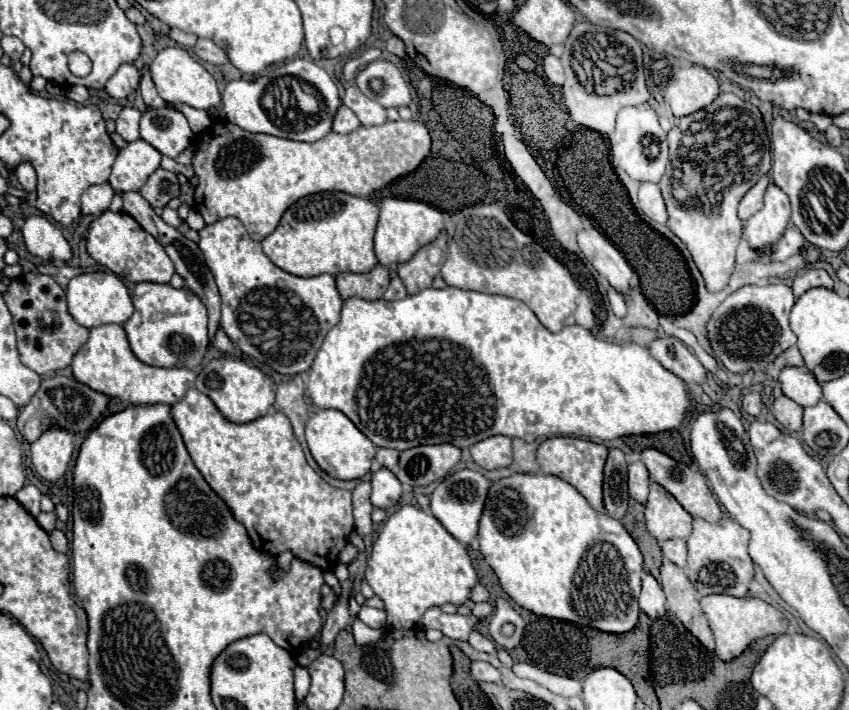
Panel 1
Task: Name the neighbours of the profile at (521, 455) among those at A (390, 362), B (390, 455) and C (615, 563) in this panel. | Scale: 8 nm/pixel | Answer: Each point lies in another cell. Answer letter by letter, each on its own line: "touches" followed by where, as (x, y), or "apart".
A: touches (524, 439)
B: apart
C: touches (514, 473)

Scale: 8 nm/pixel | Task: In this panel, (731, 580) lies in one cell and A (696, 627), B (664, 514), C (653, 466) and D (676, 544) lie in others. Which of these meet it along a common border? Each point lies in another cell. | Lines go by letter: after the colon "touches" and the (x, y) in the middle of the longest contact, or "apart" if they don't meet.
A: touches (691, 582)
B: touches (691, 528)
C: touches (707, 520)
D: touches (686, 553)

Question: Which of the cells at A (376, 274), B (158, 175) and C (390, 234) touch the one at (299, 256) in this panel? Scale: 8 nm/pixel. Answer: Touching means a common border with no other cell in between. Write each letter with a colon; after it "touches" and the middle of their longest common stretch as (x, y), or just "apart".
A: touches (357, 272)
B: apart
C: touches (374, 235)

